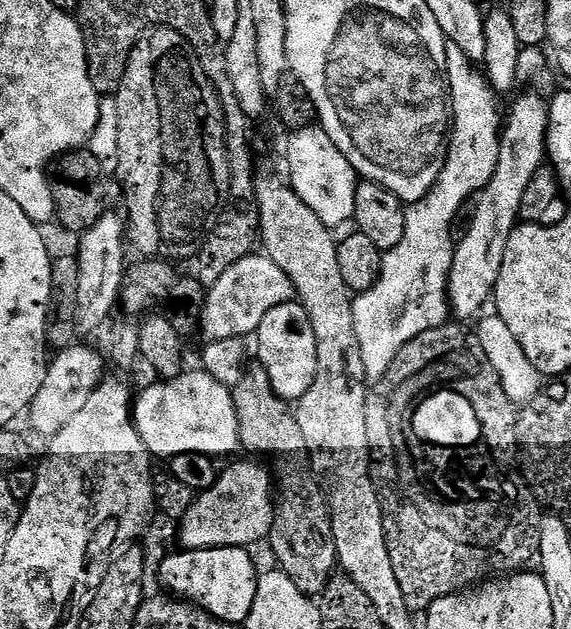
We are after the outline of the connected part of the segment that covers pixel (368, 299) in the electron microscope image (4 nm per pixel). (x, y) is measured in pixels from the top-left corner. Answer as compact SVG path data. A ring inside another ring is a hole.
M455 59L448 60L447 83L454 87L453 128L449 134L441 175L421 200L412 201L406 206L404 238L397 246L382 254L375 286L352 300L353 327L363 360L363 375L368 382L382 382L405 343L429 331L439 320L448 318L447 274L456 247L453 237L451 241L451 224L459 208L467 200L468 204L479 190L490 183L499 166L501 115L499 119L499 113L491 106L490 99L482 97L481 86L458 86L458 81L459 65ZM424 292L435 299L436 307L419 299Z

